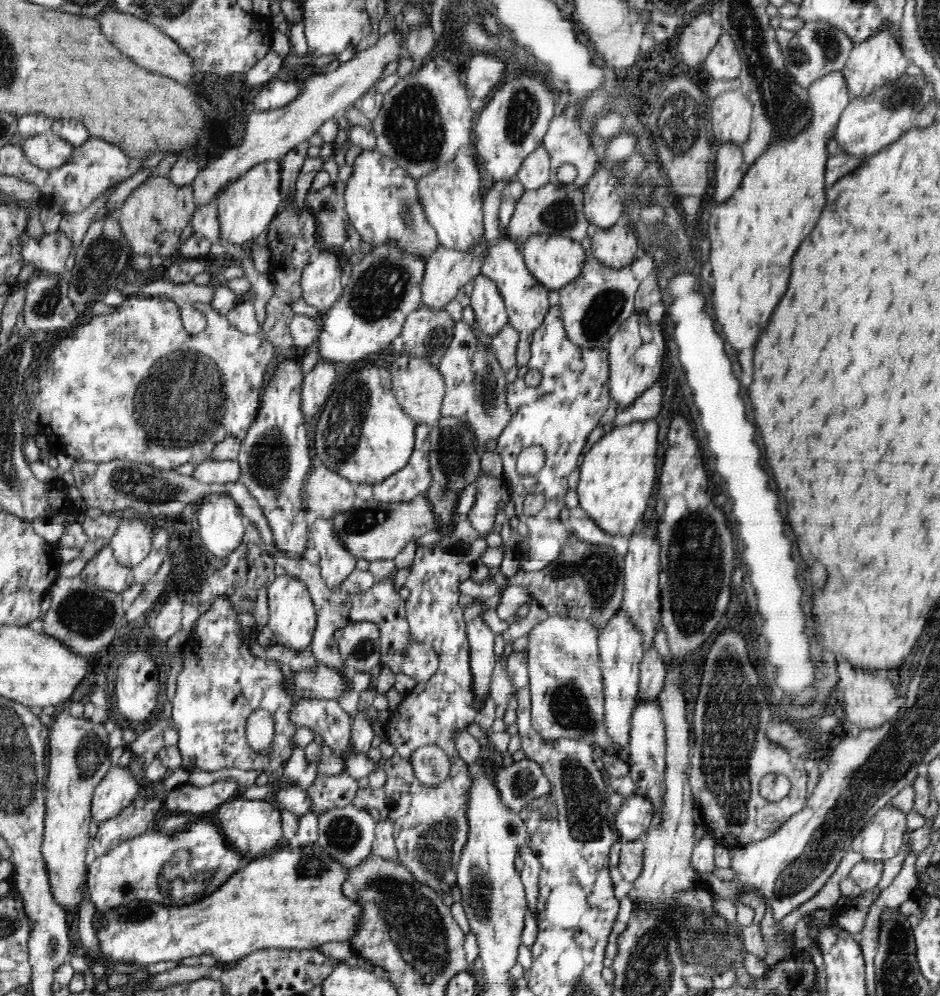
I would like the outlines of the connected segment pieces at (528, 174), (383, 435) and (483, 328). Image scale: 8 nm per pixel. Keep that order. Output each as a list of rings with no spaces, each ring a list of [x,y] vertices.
[[[542,144],[536,151],[530,153],[526,160],[522,161],[516,180],[520,181],[525,189],[536,190],[544,187],[546,183],[553,181],[550,167],[548,151]]]
[[[364,368],[334,388],[316,424],[320,463],[351,483],[374,486],[404,469],[414,450],[416,422],[400,407],[384,368]]]
[[[482,274],[474,278],[471,306],[475,314],[475,328],[480,328],[480,336],[490,340],[502,332],[508,323],[505,302],[496,283]]]

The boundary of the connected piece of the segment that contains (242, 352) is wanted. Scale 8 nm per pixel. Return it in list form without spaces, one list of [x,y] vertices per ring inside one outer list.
[[[134,295],[126,298],[114,312],[106,315],[94,315],[90,322],[80,325],[75,333],[66,336],[59,348],[55,349],[46,364],[46,375],[40,381],[40,393],[34,400],[34,413],[38,412],[36,424],[41,426],[47,437],[47,445],[51,452],[72,456],[76,461],[108,463],[114,460],[131,461],[150,465],[161,470],[175,470],[188,464],[202,464],[211,458],[214,447],[222,440],[236,437],[245,439],[246,433],[253,423],[260,408],[260,392],[264,388],[266,366],[275,356],[274,346],[266,340],[262,332],[248,334],[236,330],[228,320],[227,315],[220,315],[210,303],[195,302],[194,307],[207,317],[206,329],[195,336],[186,332],[182,325],[180,307],[169,298],[160,295]]]

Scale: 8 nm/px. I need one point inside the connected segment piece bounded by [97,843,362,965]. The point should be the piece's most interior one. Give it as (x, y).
(291, 900)

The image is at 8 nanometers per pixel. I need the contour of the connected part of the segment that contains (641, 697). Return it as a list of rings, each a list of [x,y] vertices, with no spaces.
[[[650,647],[643,654],[639,664],[639,686],[636,696],[637,703],[640,701],[658,701],[659,692],[664,686],[666,667],[660,652],[656,647]]]

